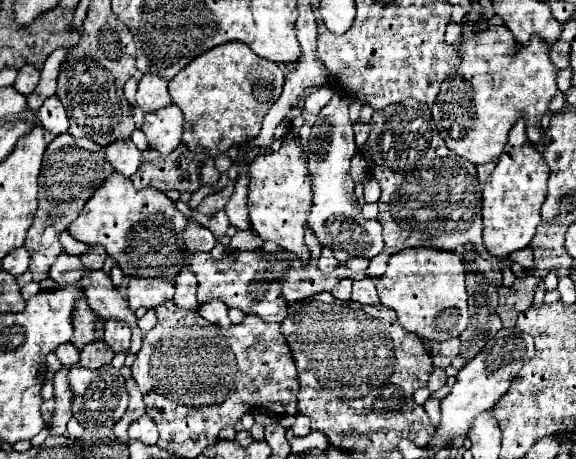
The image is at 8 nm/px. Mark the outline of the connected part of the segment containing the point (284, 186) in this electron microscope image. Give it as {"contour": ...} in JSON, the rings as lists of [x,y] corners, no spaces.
{"contour":[[[293,132],[283,136],[283,146],[277,152],[257,156],[251,166],[251,184],[249,184],[249,218],[253,230],[263,238],[279,244],[285,250],[299,254],[301,260],[309,258],[309,250],[303,242],[303,224],[307,220],[307,212],[311,208],[311,178],[307,170],[307,162],[301,156],[299,140]]]}

